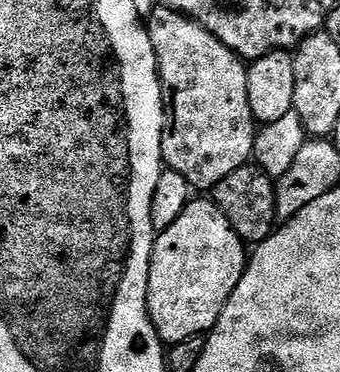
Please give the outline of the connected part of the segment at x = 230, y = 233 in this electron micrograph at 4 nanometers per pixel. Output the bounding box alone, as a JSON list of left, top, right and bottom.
[147,199,248,347]

